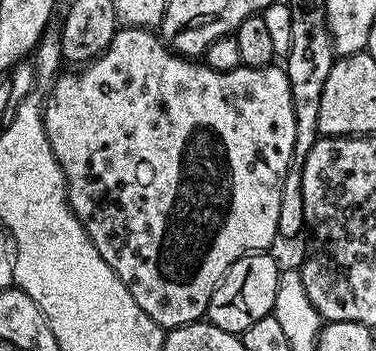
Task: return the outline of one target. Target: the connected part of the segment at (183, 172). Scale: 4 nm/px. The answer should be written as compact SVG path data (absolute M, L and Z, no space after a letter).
M118 28L107 48L78 73L62 72L45 100L45 130L47 143L55 151L55 159L69 187L69 205L79 223L87 231L95 251L107 259L107 267L123 279L127 291L155 319L155 323L168 331L192 321L200 321L209 312L211 295L227 275L231 263L243 255L265 251L272 241L278 240L279 199L283 179L289 170L291 155L295 151L295 107L291 99L291 83L280 64L263 67L242 67L231 71L215 71L197 59L181 57L173 52L156 32L148 28Z

